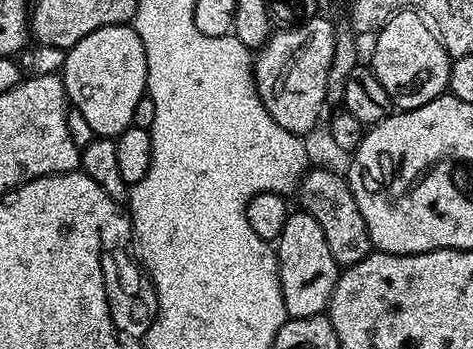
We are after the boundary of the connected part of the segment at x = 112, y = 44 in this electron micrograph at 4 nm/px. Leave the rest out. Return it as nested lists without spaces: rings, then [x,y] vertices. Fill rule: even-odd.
[[[130,24],[100,26],[92,34],[84,34],[76,46],[65,49],[66,61],[60,75],[66,88],[67,101],[73,111],[84,114],[95,137],[116,138],[125,128],[135,123],[138,103],[147,95],[146,55],[140,34]]]

